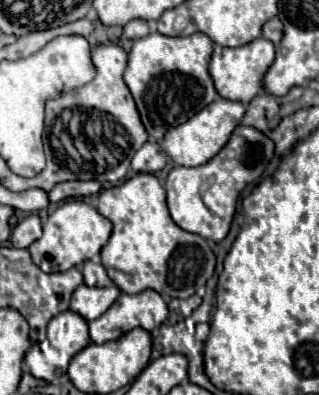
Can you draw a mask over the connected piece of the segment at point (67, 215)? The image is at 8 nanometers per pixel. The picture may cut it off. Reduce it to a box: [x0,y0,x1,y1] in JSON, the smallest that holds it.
[28,201,112,287]

